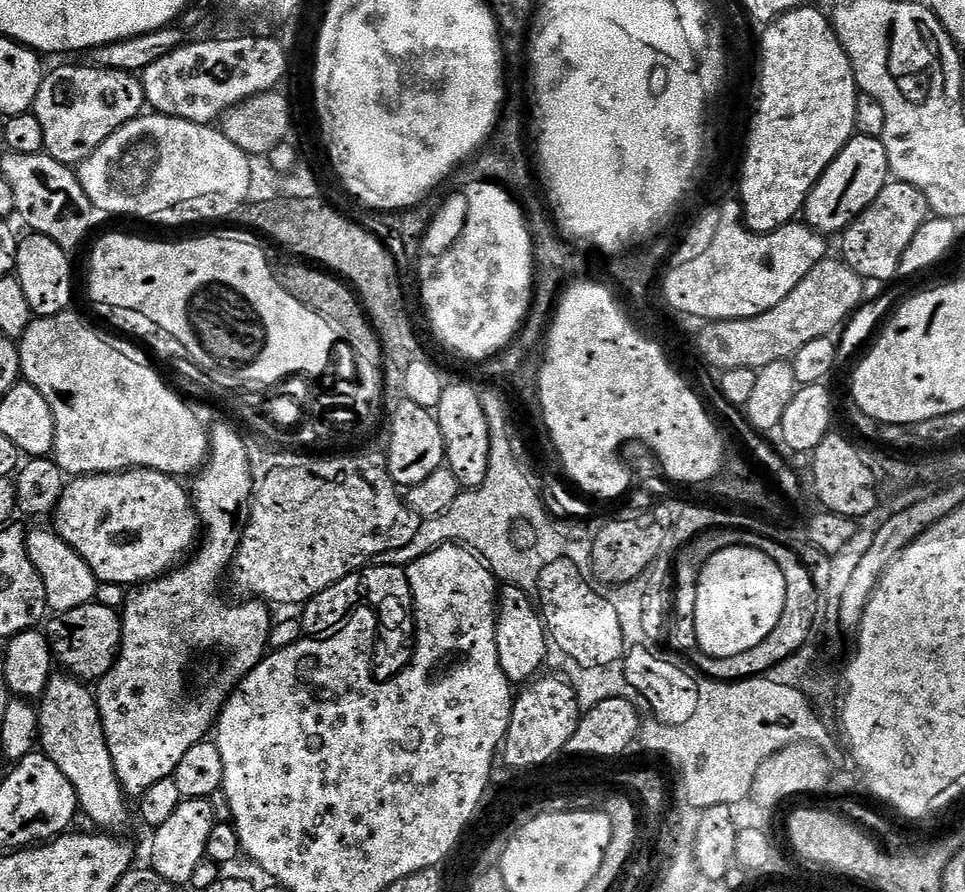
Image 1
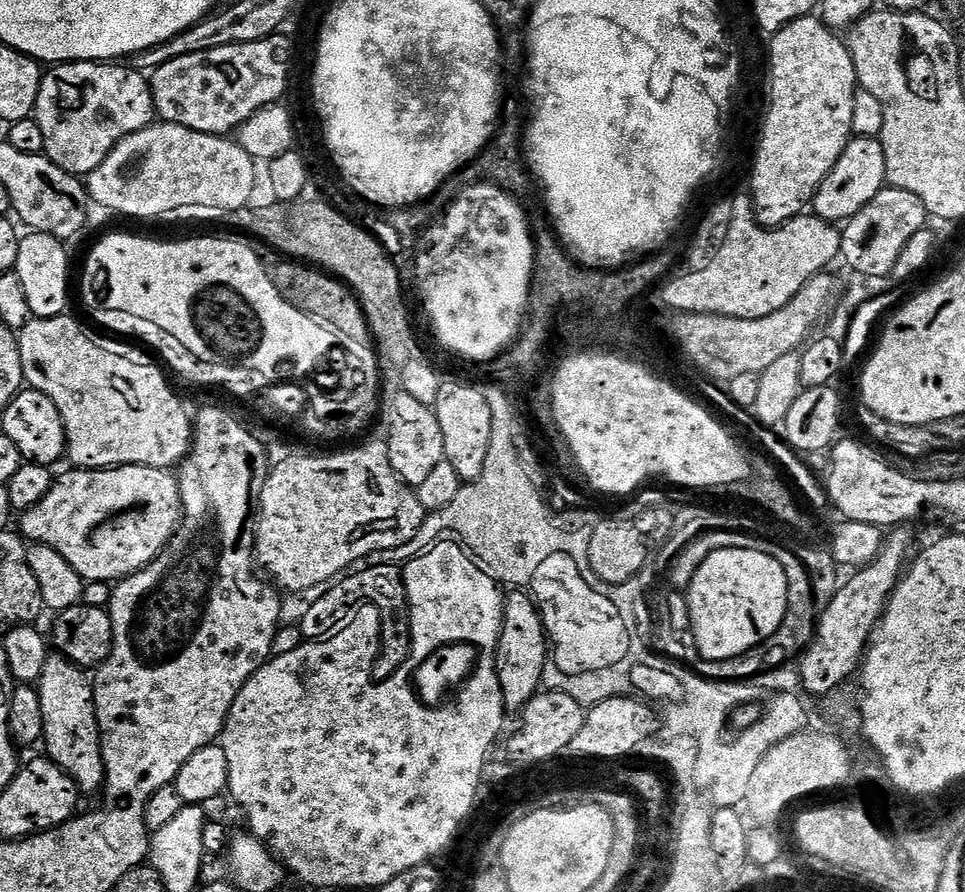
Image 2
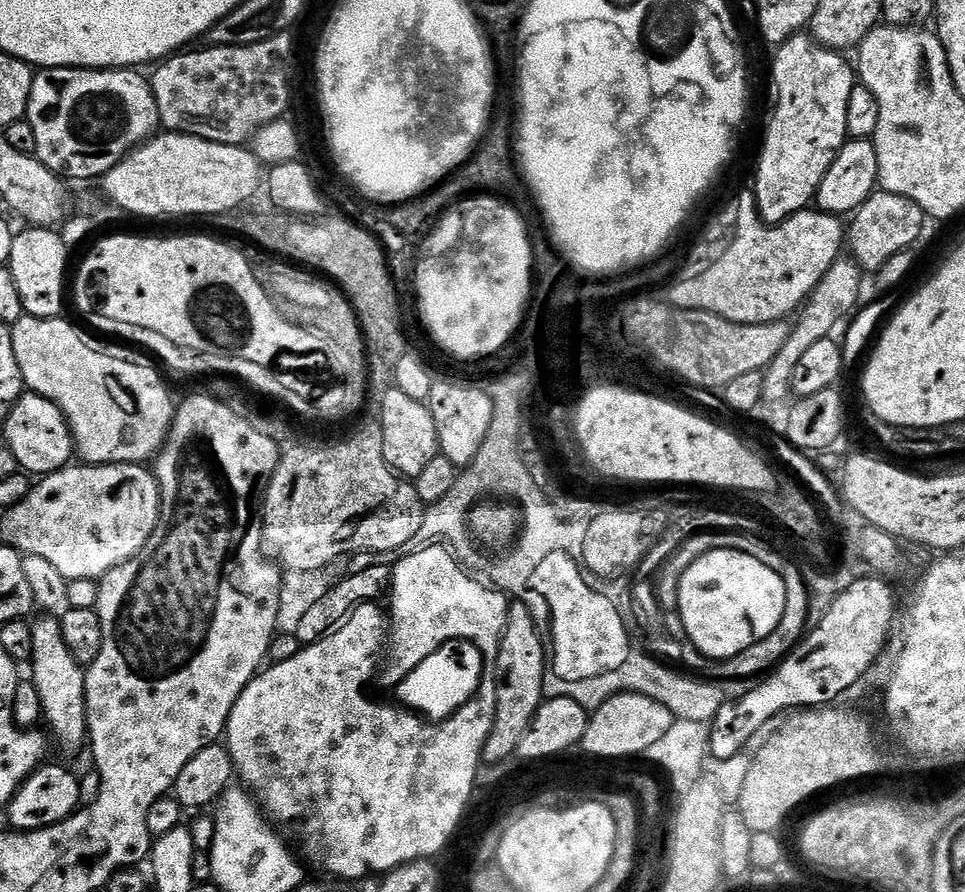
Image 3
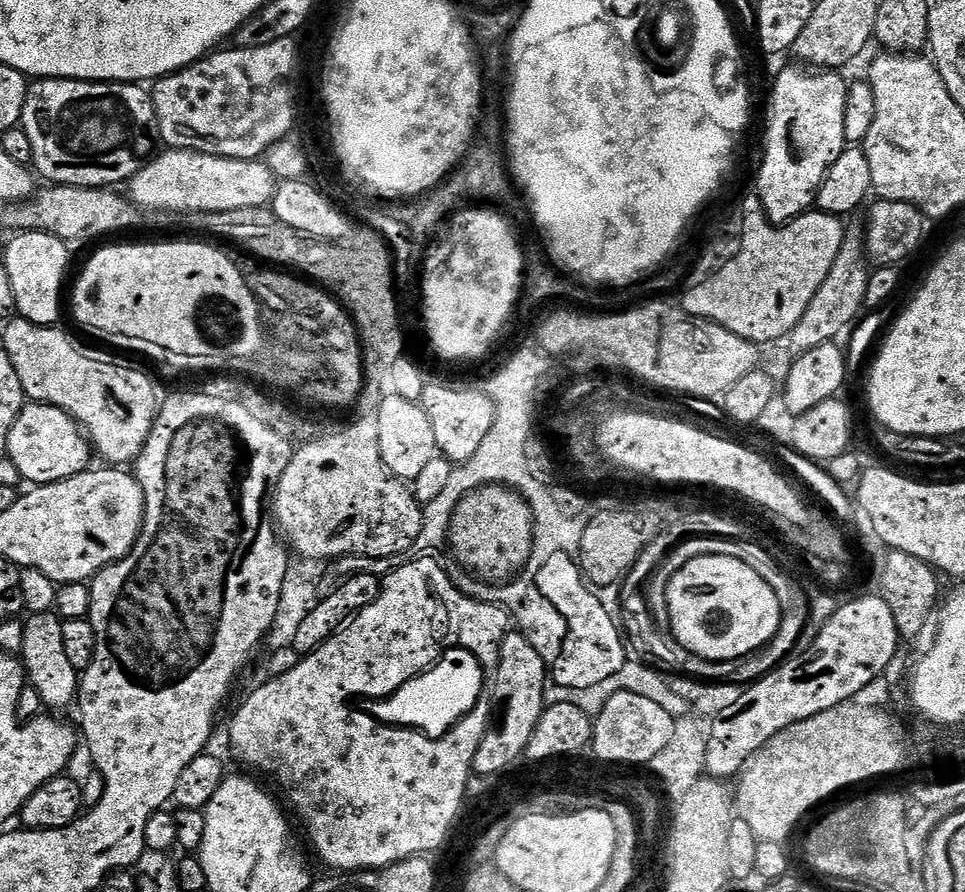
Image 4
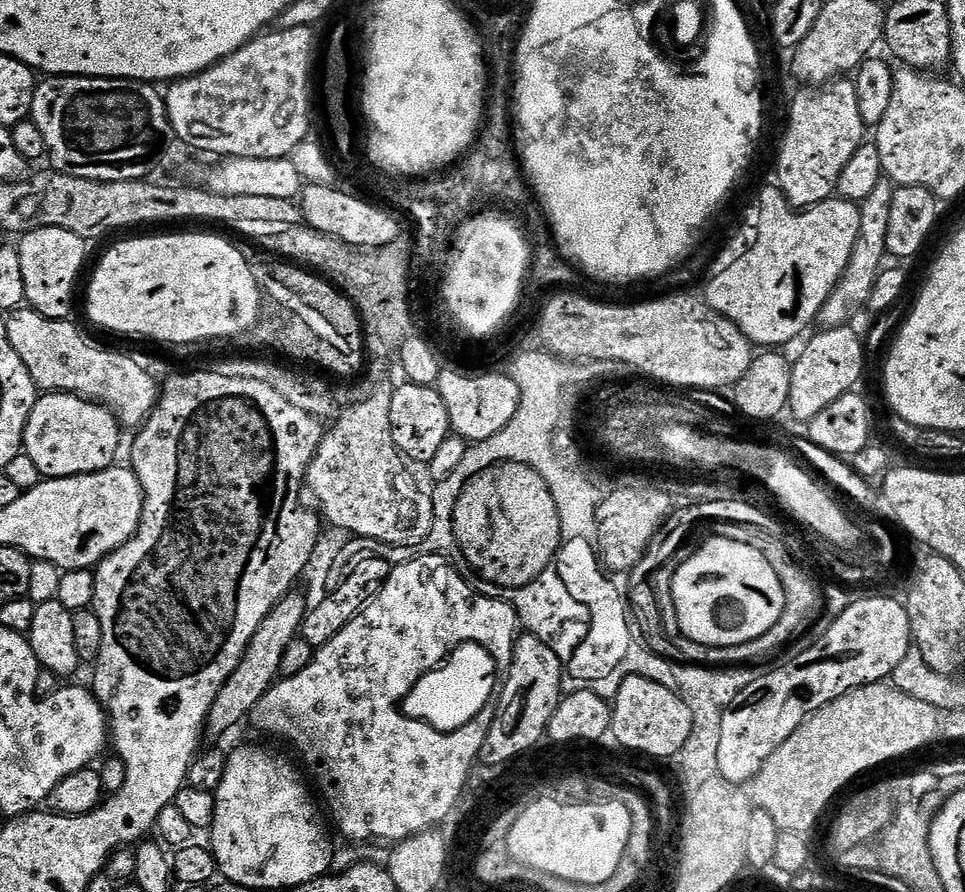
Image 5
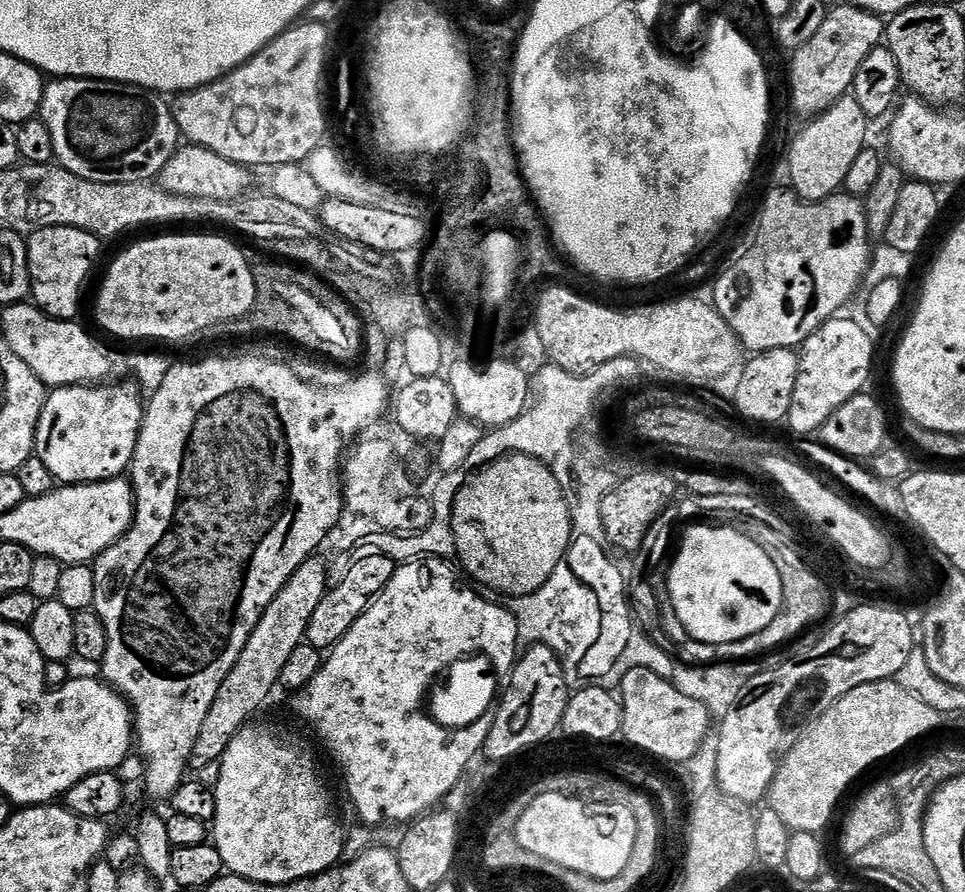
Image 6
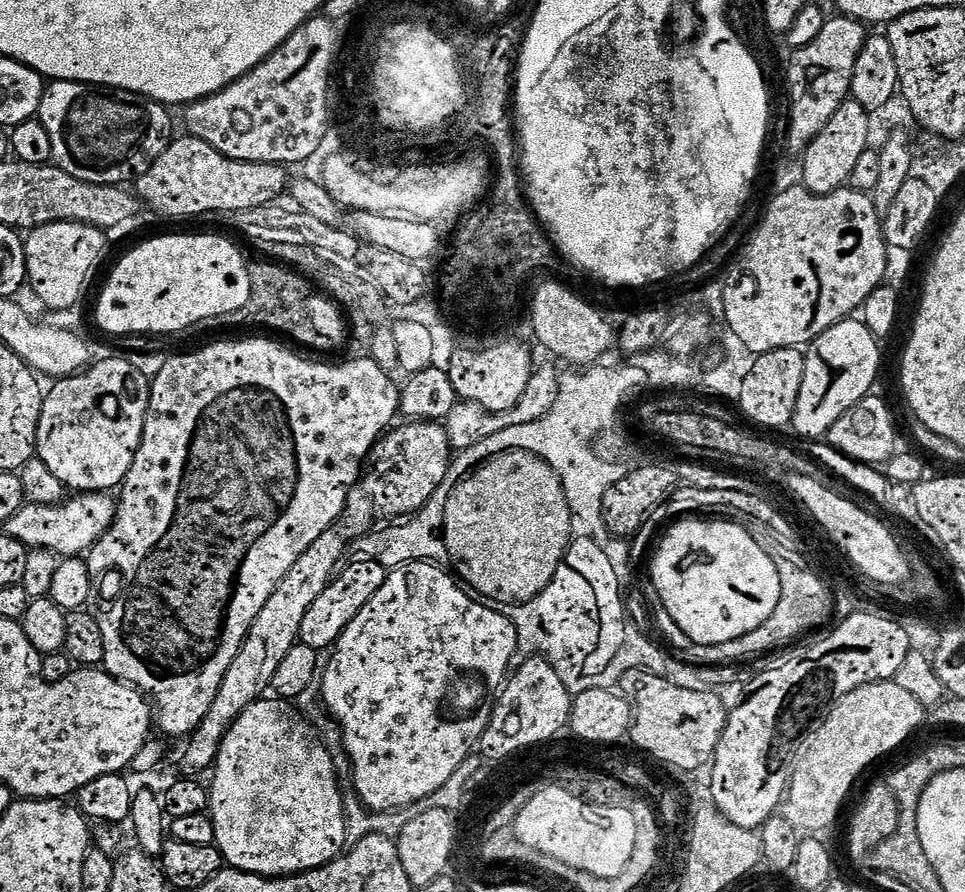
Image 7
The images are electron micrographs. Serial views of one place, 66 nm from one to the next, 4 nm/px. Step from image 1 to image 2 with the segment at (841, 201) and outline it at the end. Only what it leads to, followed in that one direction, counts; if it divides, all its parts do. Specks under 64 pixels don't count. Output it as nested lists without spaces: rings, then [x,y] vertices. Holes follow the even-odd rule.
[[[868,136],[853,138],[848,141],[838,162],[830,170],[830,174],[820,183],[814,197],[814,212],[821,220],[829,222],[846,222],[854,214],[858,214],[886,186],[886,154],[879,139]]]

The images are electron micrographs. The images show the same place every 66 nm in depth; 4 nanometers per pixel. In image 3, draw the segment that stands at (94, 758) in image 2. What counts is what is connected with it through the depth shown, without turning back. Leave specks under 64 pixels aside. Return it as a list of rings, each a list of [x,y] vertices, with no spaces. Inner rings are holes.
[[[52,614],[41,615],[40,621],[32,624],[32,637],[34,638],[34,650],[30,667],[30,679],[34,687],[38,690],[38,698],[42,698],[42,710],[44,711],[42,720],[46,725],[47,731],[60,743],[60,748],[68,756],[76,756],[80,751],[85,751],[86,741],[88,740],[88,719],[86,718],[86,690],[84,689],[85,669],[70,654],[70,646],[66,646],[66,638],[62,638],[62,626],[59,619]]]

